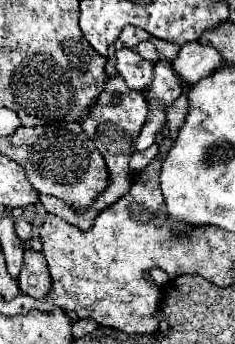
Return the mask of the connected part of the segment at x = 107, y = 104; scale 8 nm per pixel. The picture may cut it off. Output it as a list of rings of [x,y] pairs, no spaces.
[[[115,75],[111,79],[107,79],[105,83],[105,89],[103,93],[99,95],[97,103],[89,109],[89,113],[81,119],[81,127],[83,131],[89,135],[89,139],[95,143],[95,147],[101,151],[101,155],[105,157],[107,161],[107,167],[109,167],[109,185],[101,197],[97,197],[97,201],[91,203],[91,207],[87,209],[87,213],[81,217],[81,215],[75,215],[75,211],[71,211],[71,207],[67,203],[63,203],[61,199],[57,197],[49,197],[49,195],[41,195],[39,201],[43,203],[43,207],[47,209],[47,213],[53,213],[65,221],[69,221],[71,225],[79,227],[81,231],[89,231],[93,227],[93,221],[97,219],[97,215],[107,209],[109,205],[117,203],[123,195],[125,195],[131,185],[132,179],[129,171],[129,161],[135,153],[133,149],[133,141],[137,137],[137,133],[141,131],[143,123],[145,123],[145,117],[147,117],[147,101],[145,101],[145,95],[139,93],[139,91],[133,91],[125,85],[125,79],[121,75]]]

